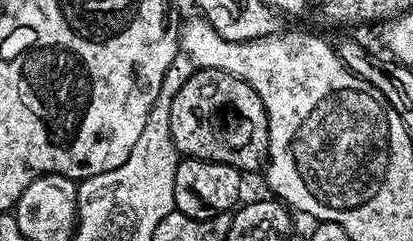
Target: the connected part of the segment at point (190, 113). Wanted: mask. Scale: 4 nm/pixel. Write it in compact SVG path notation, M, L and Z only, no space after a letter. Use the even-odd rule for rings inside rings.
M209 67L195 70L182 85L170 107L170 133L178 152L183 156L198 160L212 160L228 164L242 173L259 172L267 162L269 149L269 127L264 106L253 87L226 73Z

